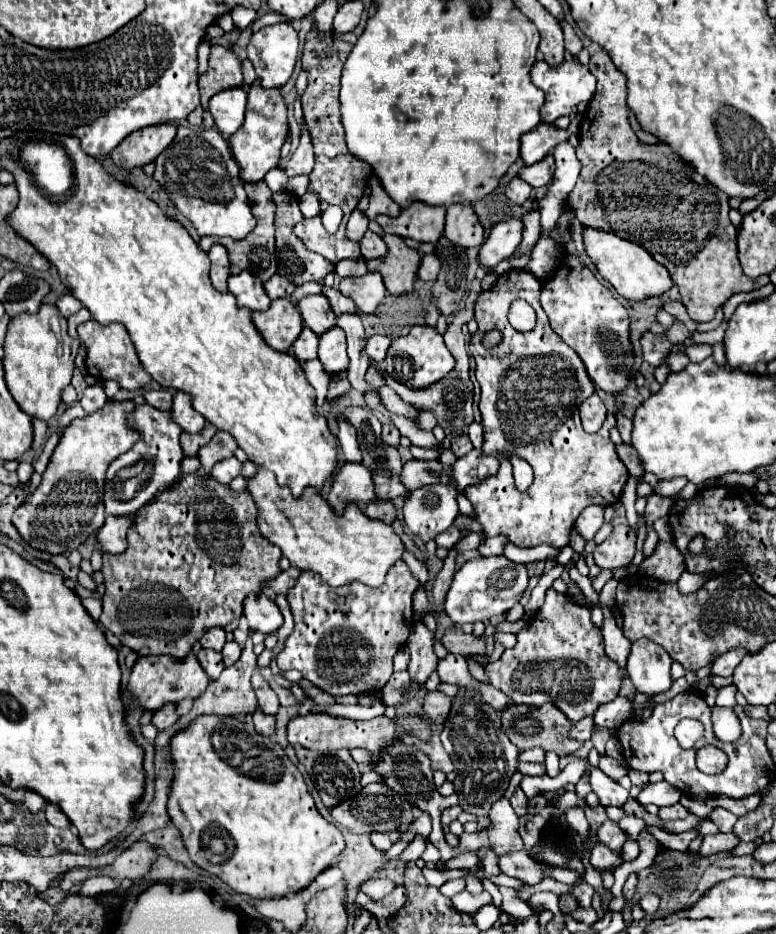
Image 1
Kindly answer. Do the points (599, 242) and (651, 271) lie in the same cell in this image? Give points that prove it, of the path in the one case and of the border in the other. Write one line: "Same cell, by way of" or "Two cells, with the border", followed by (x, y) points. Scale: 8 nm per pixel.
Same cell, by way of (624, 268)

